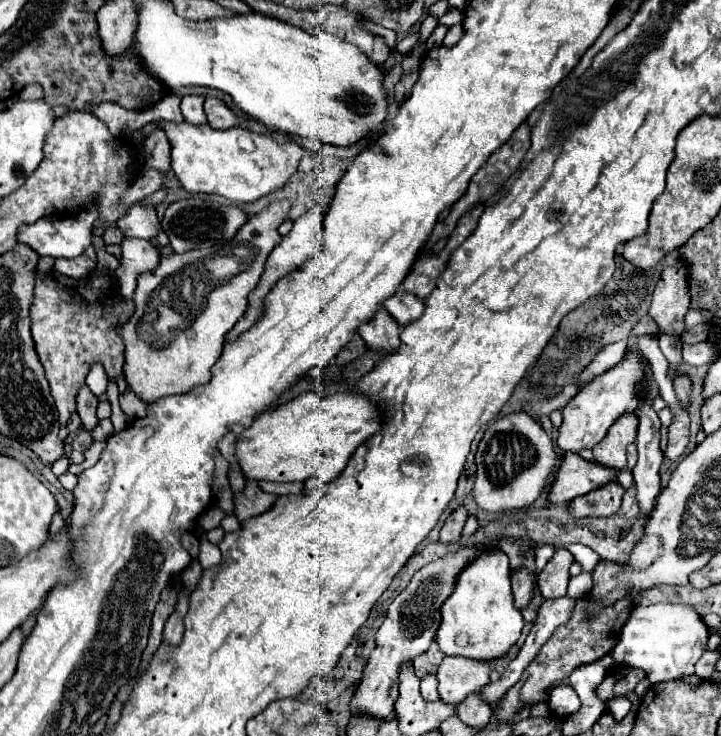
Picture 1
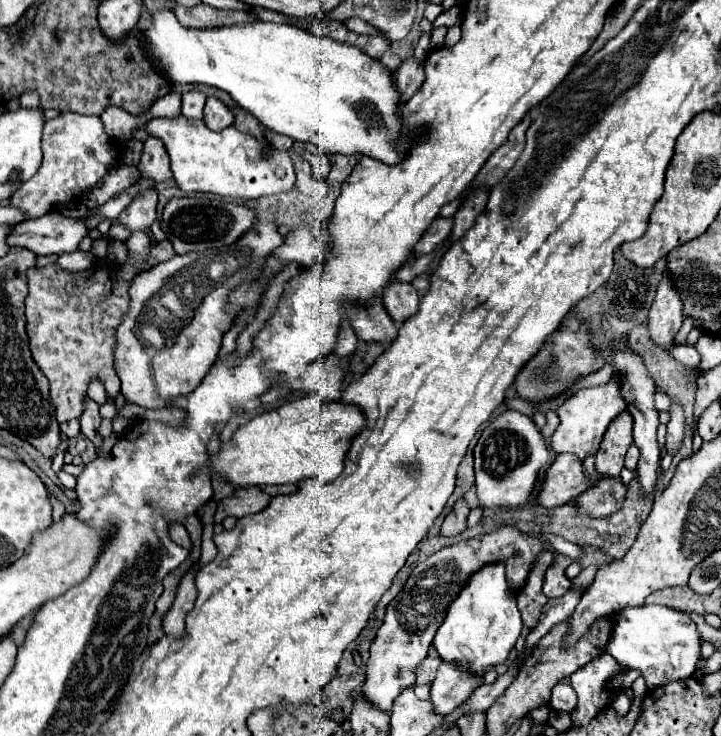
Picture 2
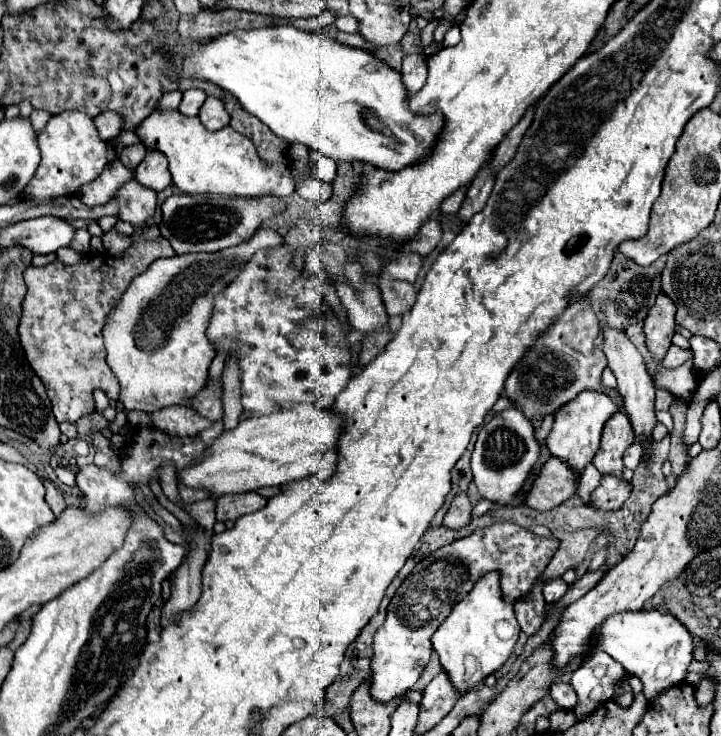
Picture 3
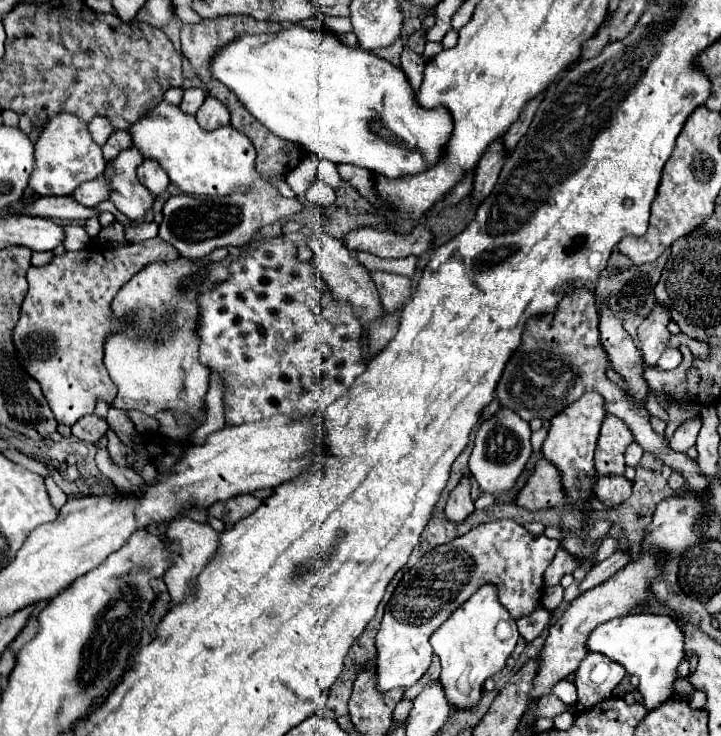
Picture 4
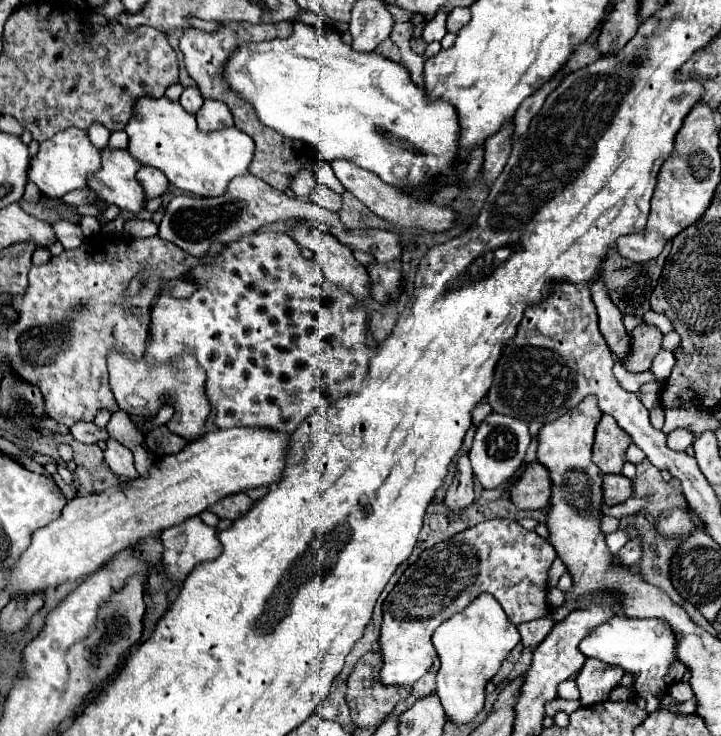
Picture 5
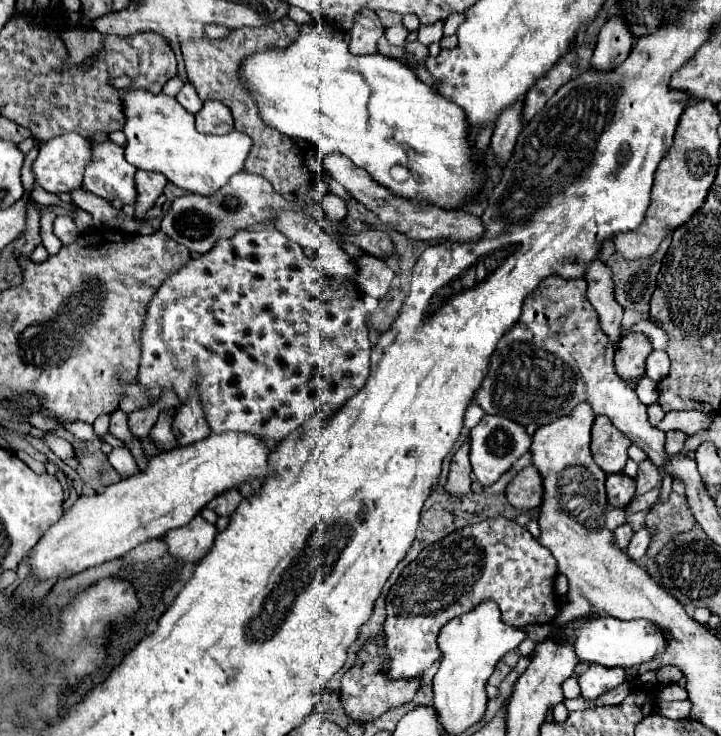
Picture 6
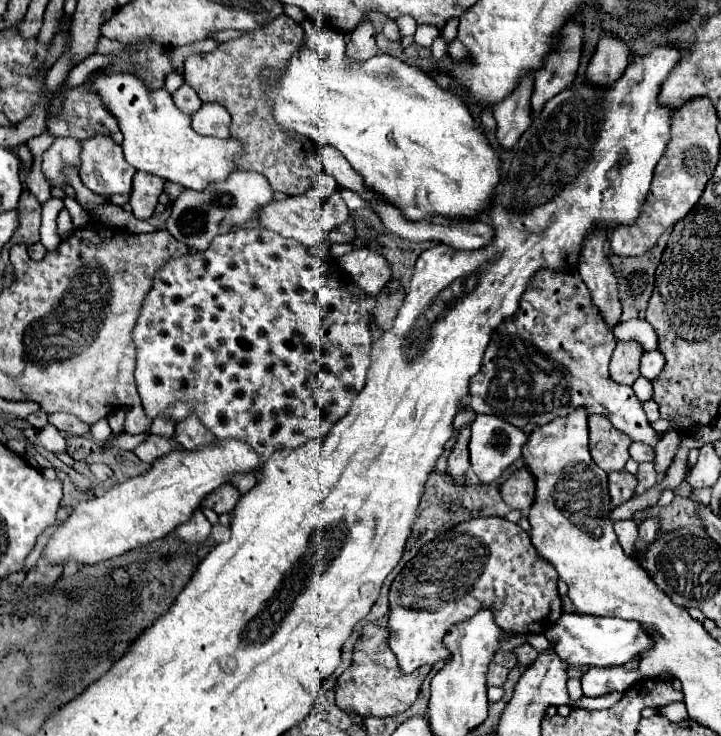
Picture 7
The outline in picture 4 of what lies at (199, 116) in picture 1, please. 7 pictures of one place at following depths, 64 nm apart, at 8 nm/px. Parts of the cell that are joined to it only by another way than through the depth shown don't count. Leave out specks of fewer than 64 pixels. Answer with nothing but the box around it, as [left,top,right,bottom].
[180,88,206,114]

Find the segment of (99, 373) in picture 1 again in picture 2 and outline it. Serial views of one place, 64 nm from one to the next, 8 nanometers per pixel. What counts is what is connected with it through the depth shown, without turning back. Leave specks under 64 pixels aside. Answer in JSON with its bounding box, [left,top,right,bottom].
[88,378,106,404]

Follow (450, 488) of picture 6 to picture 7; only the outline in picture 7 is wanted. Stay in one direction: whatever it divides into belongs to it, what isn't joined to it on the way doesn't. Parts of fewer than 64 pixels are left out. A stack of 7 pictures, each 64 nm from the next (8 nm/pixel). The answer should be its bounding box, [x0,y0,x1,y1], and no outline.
[448,428,470,484]

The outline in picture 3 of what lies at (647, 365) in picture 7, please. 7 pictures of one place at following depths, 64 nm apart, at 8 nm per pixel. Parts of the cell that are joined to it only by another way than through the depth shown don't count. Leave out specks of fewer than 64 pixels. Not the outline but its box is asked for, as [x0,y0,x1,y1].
[662,346,692,368]

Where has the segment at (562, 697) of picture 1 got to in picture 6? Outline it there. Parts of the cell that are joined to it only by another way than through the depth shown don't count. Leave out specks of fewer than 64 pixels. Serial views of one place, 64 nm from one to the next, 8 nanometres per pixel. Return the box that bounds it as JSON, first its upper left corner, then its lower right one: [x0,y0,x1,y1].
[562,678,580,699]

